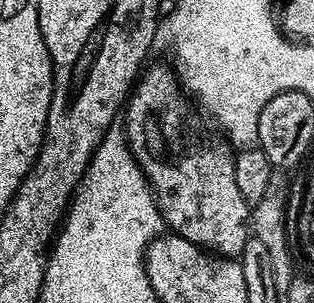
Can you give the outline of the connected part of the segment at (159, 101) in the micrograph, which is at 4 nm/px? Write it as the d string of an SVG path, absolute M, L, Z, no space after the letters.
M167 64L164 65L156 65L153 69L145 68L126 102L126 108L122 113L122 132L128 148L136 156L136 162L148 178L161 219L175 236L184 237L190 243L199 245L201 249L209 250L221 257L239 258L250 236L250 204L241 191L238 191L233 150L227 144L211 145L210 142L204 141L201 145L186 150L179 157L180 128L184 125L189 102L182 92L175 72Z

